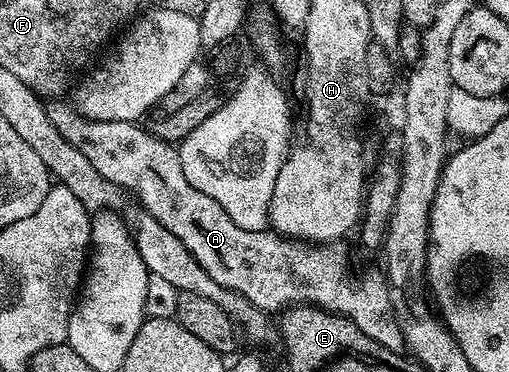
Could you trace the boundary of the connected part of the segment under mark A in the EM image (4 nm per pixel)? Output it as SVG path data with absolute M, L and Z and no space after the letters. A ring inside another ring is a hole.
M69 100L50 101L45 111L51 124L59 128L59 136L63 136L67 144L79 148L79 152L83 152L83 156L91 160L91 168L95 168L95 172L99 172L103 180L115 184L122 191L130 190L141 201L140 209L159 220L159 224L163 224L163 228L167 228L167 232L171 232L171 236L175 236L179 244L183 244L187 252L191 252L191 256L199 260L203 272L207 272L207 276L211 276L215 284L233 290L236 294L242 294L252 306L266 312L281 312L294 304L308 304L321 310L330 310L332 314L342 314L351 319L364 334L371 336L371 340L383 344L383 348L395 351L402 349L401 323L397 321L393 301L389 295L389 279L380 269L369 270L366 274L353 278L352 272L349 271L349 250L344 246L344 241L314 244L296 238L284 238L269 228L239 228L239 224L235 224L227 216L227 212L223 212L223 208L219 208L219 204L211 200L211 196L206 196L199 192L199 188L191 188L191 184L187 184L187 176L183 176L181 151L174 143L156 138L144 125L141 126L137 122L84 118Z

